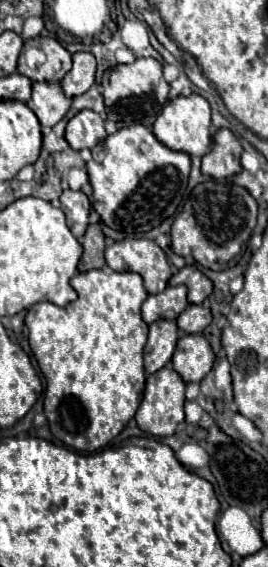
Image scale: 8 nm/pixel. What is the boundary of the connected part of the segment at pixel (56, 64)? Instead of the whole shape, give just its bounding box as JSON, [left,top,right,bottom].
[17,37,71,81]

